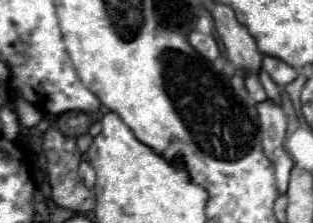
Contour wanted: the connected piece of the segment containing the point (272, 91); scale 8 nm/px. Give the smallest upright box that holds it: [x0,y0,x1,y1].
[259,70,281,104]

